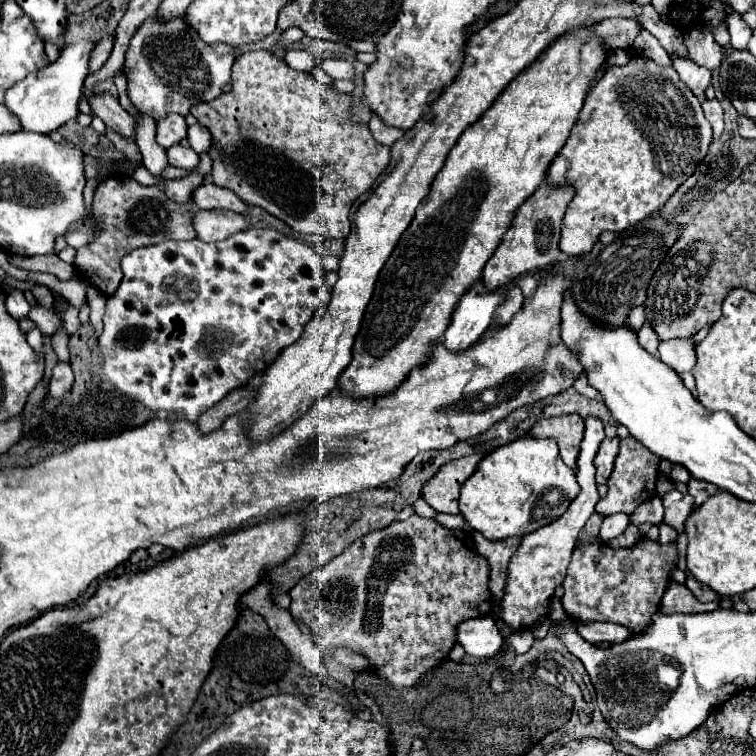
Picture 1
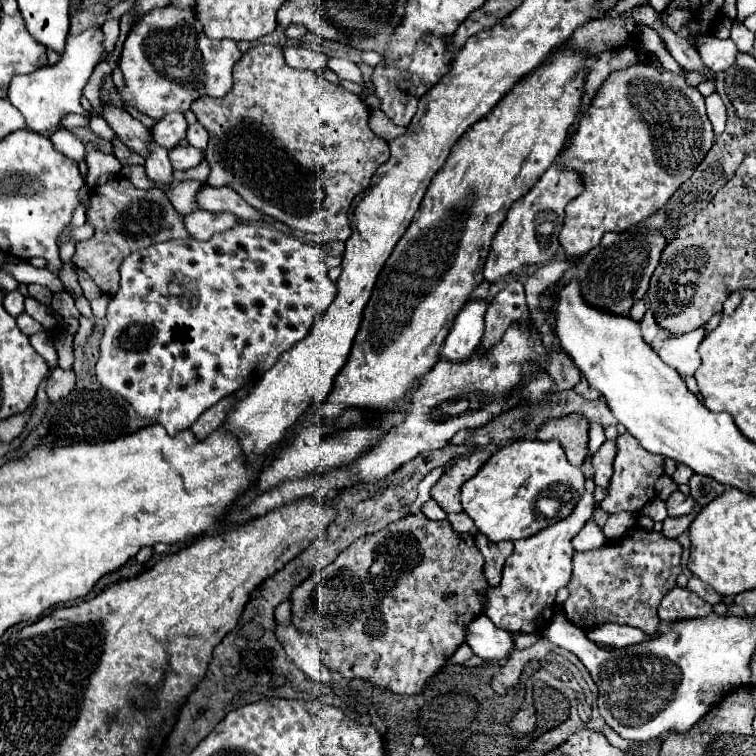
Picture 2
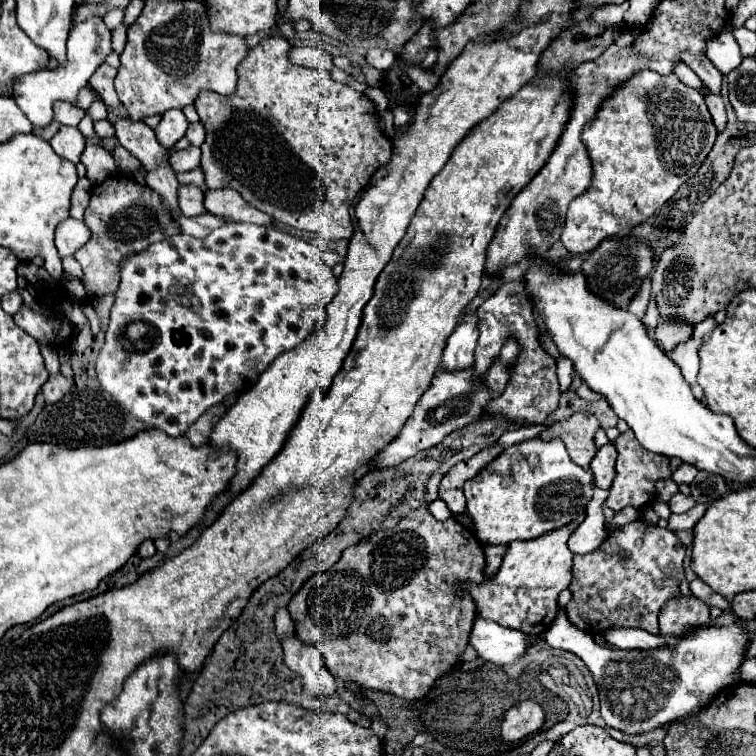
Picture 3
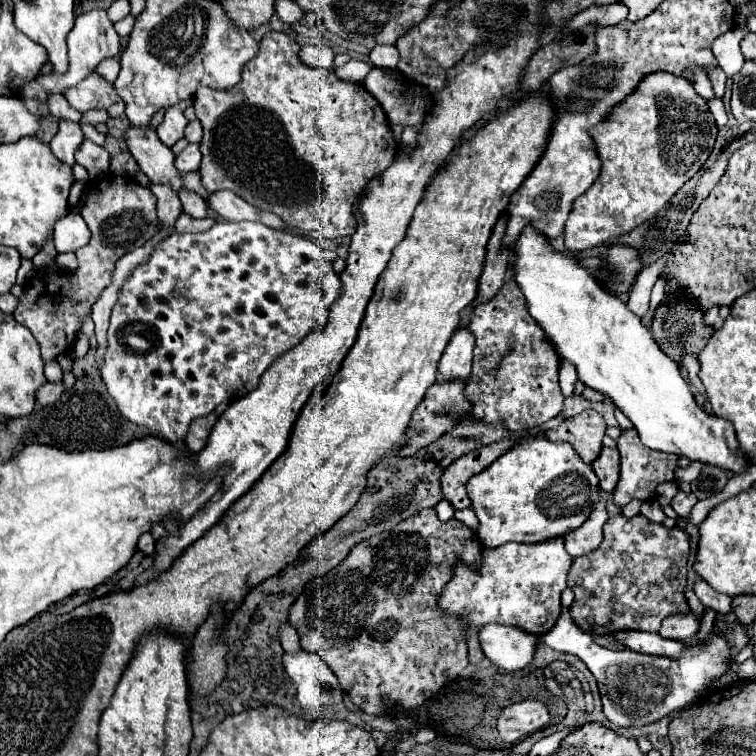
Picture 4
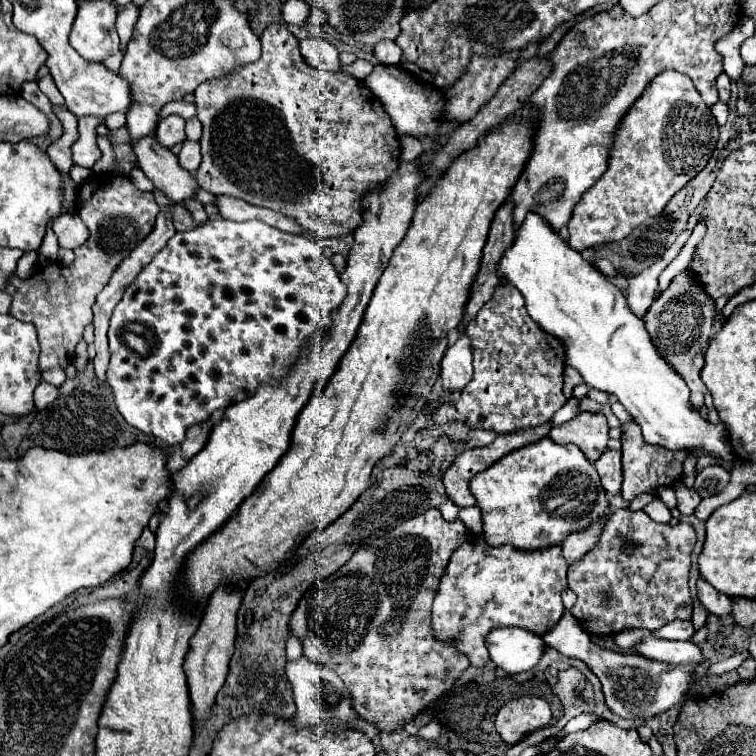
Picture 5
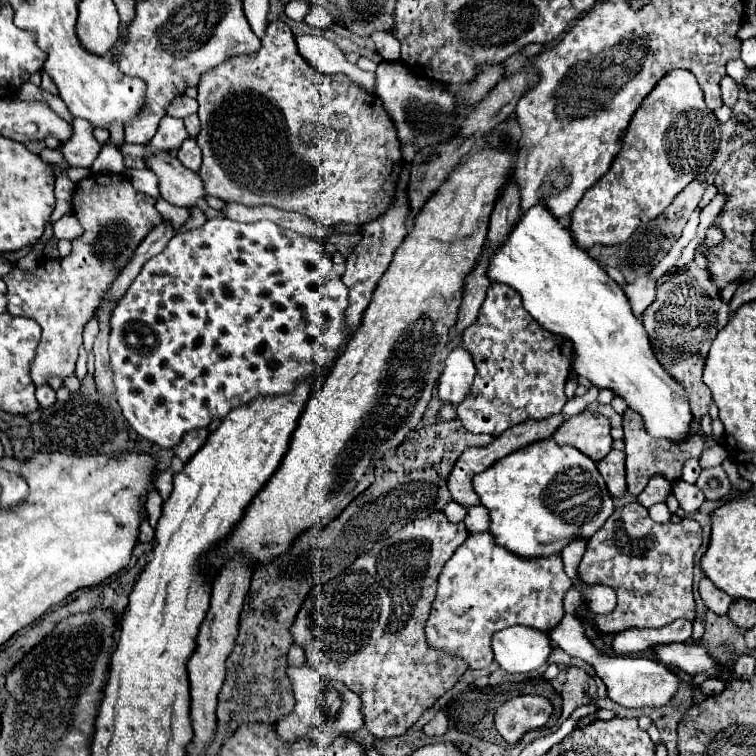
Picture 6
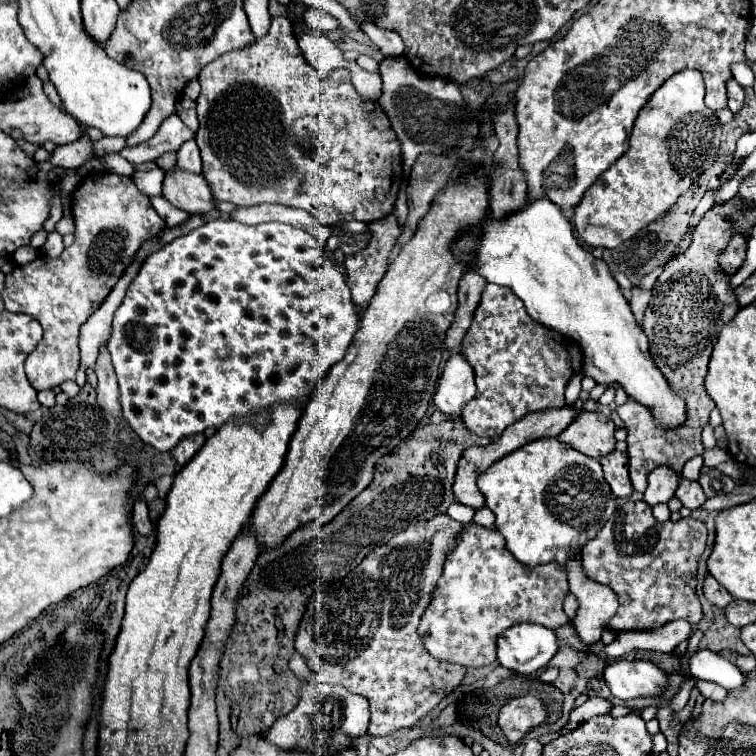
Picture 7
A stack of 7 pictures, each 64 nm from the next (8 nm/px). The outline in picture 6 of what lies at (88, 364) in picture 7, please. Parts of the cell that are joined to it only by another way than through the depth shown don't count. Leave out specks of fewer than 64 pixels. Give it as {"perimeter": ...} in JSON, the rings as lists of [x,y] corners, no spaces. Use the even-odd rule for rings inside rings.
{"perimeter":[[[94,314],[94,318],[88,320],[88,324],[84,326],[84,350],[88,354],[92,352],[92,344],[98,334],[100,334],[100,320],[98,320],[98,314]]]}

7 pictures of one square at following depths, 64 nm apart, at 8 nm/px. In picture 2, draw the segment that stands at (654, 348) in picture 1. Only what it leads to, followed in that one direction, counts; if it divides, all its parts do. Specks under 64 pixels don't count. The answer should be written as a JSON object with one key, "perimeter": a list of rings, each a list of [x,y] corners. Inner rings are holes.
{"perimeter":[[[646,310],[644,320],[640,322],[640,326],[642,326],[642,336],[644,336],[644,340],[646,340],[648,344],[656,344],[656,338],[658,338],[658,330],[660,330],[660,326],[656,326],[654,320],[656,320],[654,314],[652,314],[650,310]]]}

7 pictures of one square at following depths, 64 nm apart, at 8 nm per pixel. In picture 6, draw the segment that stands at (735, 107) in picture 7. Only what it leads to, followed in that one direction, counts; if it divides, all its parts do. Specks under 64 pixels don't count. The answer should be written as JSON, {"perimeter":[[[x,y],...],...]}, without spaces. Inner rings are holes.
{"perimeter":[[[724,76],[724,80],[720,82],[720,88],[722,88],[724,104],[728,108],[734,108],[734,104],[738,102],[738,84],[730,76]]]}

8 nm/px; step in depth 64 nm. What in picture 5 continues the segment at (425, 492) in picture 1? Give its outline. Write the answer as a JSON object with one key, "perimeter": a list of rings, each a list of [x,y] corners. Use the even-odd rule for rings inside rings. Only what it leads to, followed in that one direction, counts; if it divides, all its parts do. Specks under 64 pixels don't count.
{"perimeter":[[[546,422],[546,424],[540,424],[540,426],[536,426],[536,428],[526,428],[526,430],[516,430],[516,432],[500,434],[500,436],[498,436],[492,444],[488,444],[488,446],[484,446],[484,448],[464,450],[464,452],[462,452],[462,454],[454,460],[454,464],[448,468],[448,472],[444,474],[444,486],[446,486],[448,496],[450,496],[450,498],[454,500],[454,504],[456,504],[456,506],[460,506],[460,508],[474,506],[474,504],[476,504],[476,498],[474,498],[474,496],[472,496],[472,492],[468,490],[468,488],[470,488],[470,480],[472,480],[472,476],[474,476],[474,474],[478,474],[478,472],[482,472],[482,470],[486,470],[488,466],[492,466],[496,460],[500,460],[502,456],[510,454],[512,450],[538,442],[540,438],[548,436],[548,432],[550,432],[550,430],[552,430],[552,426],[550,426],[550,422]]]}

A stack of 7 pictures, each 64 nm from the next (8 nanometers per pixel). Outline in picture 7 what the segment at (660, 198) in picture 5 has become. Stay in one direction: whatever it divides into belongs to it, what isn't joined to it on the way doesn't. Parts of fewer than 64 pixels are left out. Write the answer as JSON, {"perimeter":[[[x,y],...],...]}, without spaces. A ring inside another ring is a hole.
{"perimeter":[[[684,70],[672,76],[672,80],[666,80],[662,88],[652,94],[652,100],[648,100],[648,104],[644,104],[640,110],[630,136],[628,152],[620,156],[580,200],[574,218],[578,240],[590,248],[616,248],[620,242],[636,236],[642,228],[660,218],[670,206],[674,206],[676,200],[690,190],[696,178],[716,162],[720,134],[722,132],[716,114],[704,104],[704,80],[700,72]]]}

